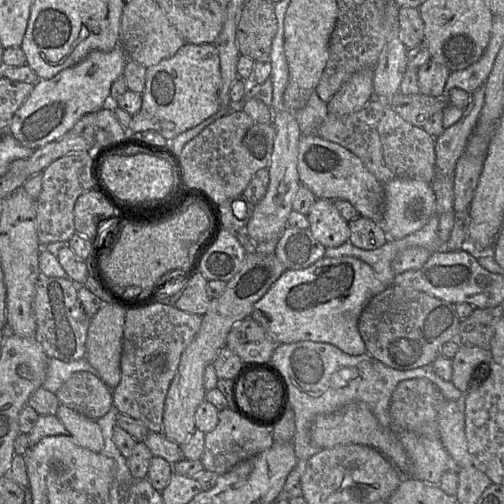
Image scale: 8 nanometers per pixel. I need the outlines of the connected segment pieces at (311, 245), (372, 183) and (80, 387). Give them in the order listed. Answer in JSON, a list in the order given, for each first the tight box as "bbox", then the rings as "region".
[{"bbox":[274,227,326,270],"region":[[[286,227],[274,255],[286,270],[305,269],[325,257],[326,247],[318,242],[310,229]]]},{"bbox":[298,134,384,228],"region":[[[317,134],[302,135],[298,142],[298,173],[301,184],[316,198],[346,200],[355,207],[360,216],[381,224],[383,228],[384,185],[348,149]]]},{"bbox":[55,372,113,420],"region":[[[90,372],[74,373],[55,393],[60,404],[97,420],[113,406],[113,394],[98,375]]]}]

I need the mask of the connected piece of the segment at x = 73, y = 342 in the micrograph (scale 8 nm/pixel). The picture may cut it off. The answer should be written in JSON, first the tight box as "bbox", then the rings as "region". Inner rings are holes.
{"bbox":[34,277,90,362],"region":[[[40,277],[34,297],[36,340],[48,358],[73,362],[85,358],[90,318],[78,297],[78,285],[68,277]]]}

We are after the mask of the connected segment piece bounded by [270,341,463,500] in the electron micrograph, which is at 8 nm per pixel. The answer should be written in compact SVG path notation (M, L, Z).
M300 341L278 344L270 361L283 374L289 391L289 401L295 413L296 430L292 440L297 464L287 476L283 489L276 500L284 500L287 493L296 485L305 472L307 461L321 448L310 437L310 428L314 419L322 414L340 410L353 402L364 402L384 428L390 428L390 400L399 382L413 378L426 378L433 382L446 400L457 401L463 396L451 381L441 379L432 365L411 370L397 370L384 365L368 353L358 356L349 355L336 346L314 341Z

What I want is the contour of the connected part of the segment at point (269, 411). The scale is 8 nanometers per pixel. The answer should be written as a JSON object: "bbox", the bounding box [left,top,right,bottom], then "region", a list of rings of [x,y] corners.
{"bbox":[236,370,283,421],"region":[[[264,370],[252,371],[244,377],[244,394],[238,396],[236,389],[236,400],[246,411],[254,413],[257,417],[271,421],[277,415],[283,399],[283,388],[281,383],[269,372]]]}

